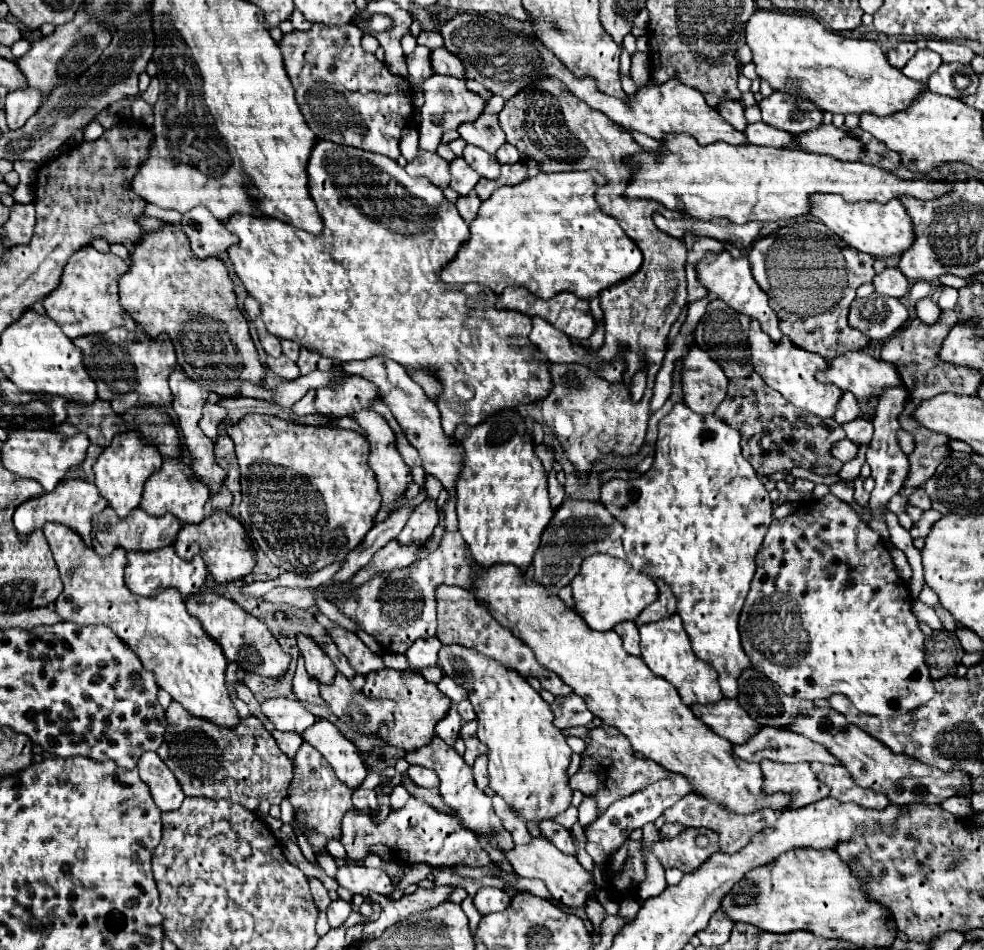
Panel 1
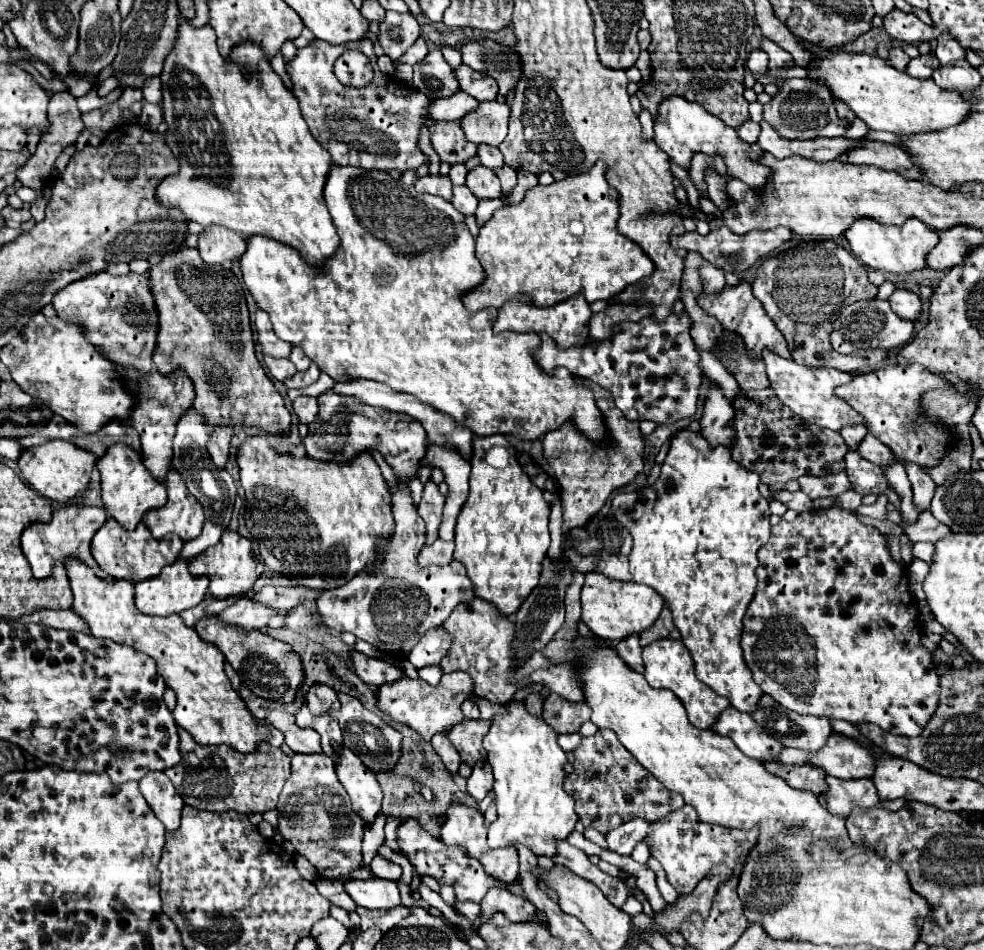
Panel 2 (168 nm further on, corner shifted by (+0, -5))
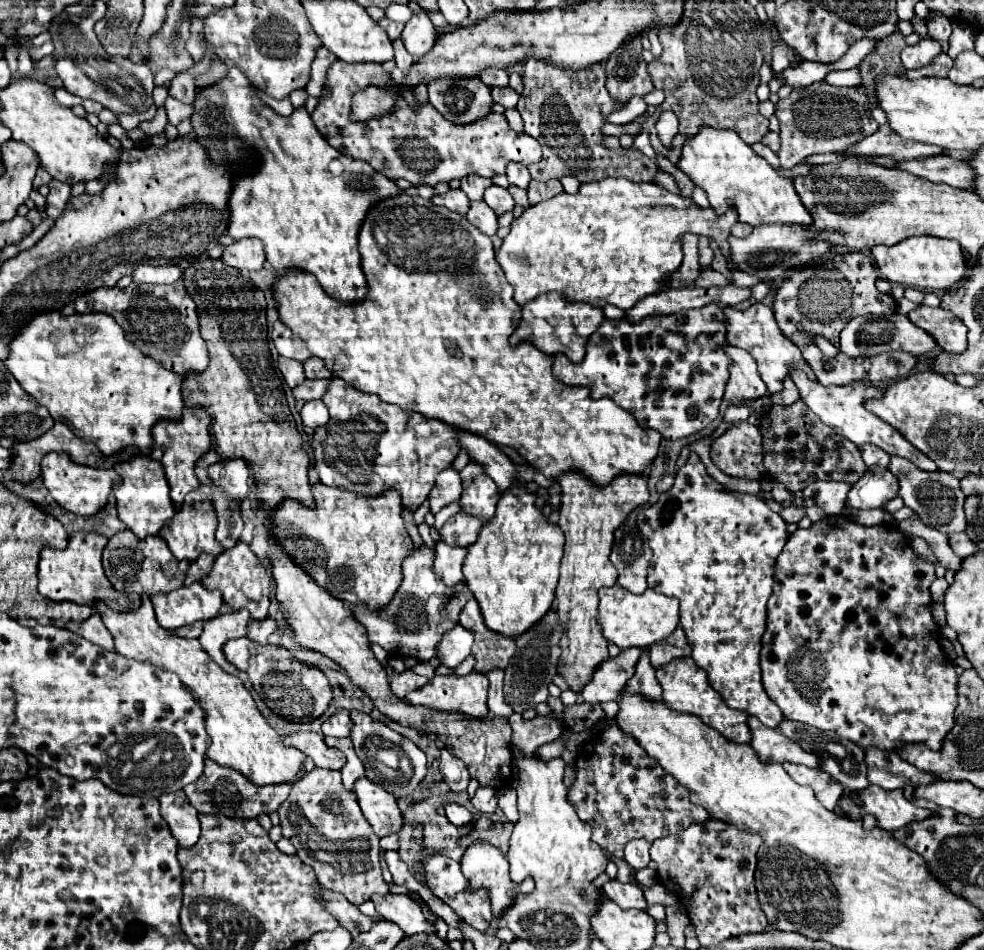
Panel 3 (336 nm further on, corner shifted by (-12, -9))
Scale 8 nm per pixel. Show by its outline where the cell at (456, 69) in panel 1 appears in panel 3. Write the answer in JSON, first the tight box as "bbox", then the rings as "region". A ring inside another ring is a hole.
{"bbox":[494,87,520,109],"region":[[[494,87],[494,103],[500,103],[504,109],[516,109],[516,103],[520,99],[520,95],[516,91],[512,91],[510,87]]]}

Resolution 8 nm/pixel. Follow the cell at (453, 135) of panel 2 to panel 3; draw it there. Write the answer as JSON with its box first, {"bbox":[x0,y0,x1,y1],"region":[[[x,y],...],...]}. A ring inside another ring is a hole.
{"bbox":[312,61,542,187],"region":[[[336,61],[328,71],[328,79],[326,79],[326,87],[324,87],[330,91],[330,95],[320,97],[318,107],[312,113],[312,121],[332,147],[336,147],[344,155],[368,161],[378,173],[386,175],[388,179],[392,179],[392,181],[408,179],[412,185],[434,187],[442,181],[450,183],[452,179],[462,179],[470,173],[476,173],[482,177],[502,175],[502,173],[506,173],[506,165],[510,161],[532,165],[542,159],[540,143],[526,133],[516,133],[514,129],[510,129],[510,125],[502,113],[490,113],[488,119],[480,119],[478,123],[472,123],[470,127],[454,127],[450,121],[442,119],[442,115],[438,115],[438,111],[434,111],[434,107],[430,103],[420,105],[418,111],[412,111],[408,107],[406,99],[398,97],[398,111],[394,111],[394,115],[390,115],[390,119],[370,119],[366,123],[350,123],[350,99],[354,97],[354,91],[360,91],[362,87],[368,87],[368,85],[386,83],[386,79],[390,79],[390,75],[384,73],[382,65],[376,65],[376,63],[350,65],[350,63]]]}

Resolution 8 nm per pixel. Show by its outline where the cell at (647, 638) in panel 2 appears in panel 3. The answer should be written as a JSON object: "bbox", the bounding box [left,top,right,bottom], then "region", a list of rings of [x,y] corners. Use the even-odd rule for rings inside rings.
{"bbox":[650,627,690,669],"region":[[[678,627],[662,643],[654,643],[654,647],[650,647],[650,663],[654,669],[658,669],[674,659],[682,659],[682,657],[690,657],[690,645],[686,641],[682,627]]]}

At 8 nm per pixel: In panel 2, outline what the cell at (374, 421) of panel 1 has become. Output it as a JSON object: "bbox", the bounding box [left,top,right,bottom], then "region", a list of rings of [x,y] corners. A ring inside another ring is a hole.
{"bbox":[316,477,476,657],"region":[[[396,477],[396,487],[390,487],[390,493],[396,527],[378,549],[380,561],[352,577],[350,583],[324,591],[316,603],[318,613],[330,629],[350,631],[380,651],[392,651],[388,655],[406,657],[426,631],[444,623],[456,601],[466,603],[476,595],[472,581],[466,577],[464,563],[452,559],[452,563],[444,567],[420,569],[416,561],[412,561],[410,551],[404,547],[404,529],[416,529],[418,509],[412,501],[412,491],[406,479]]]}

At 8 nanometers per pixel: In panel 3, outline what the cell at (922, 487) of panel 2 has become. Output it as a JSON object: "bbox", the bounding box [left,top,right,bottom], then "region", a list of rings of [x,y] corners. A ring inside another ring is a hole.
{"bbox":[790,371,938,471],"region":[[[792,371],[790,377],[796,383],[796,387],[800,389],[802,401],[822,419],[822,423],[826,423],[828,427],[832,427],[834,433],[846,437],[848,441],[852,441],[858,447],[862,447],[866,443],[868,445],[876,445],[882,451],[886,451],[888,455],[896,455],[896,457],[904,457],[904,459],[912,461],[918,469],[924,469],[924,471],[936,471],[938,469],[938,467],[934,467],[932,459],[928,459],[922,451],[918,451],[914,445],[910,445],[892,425],[888,425],[886,421],[878,419],[874,413],[870,413],[864,407],[864,401],[874,399],[874,397],[882,397],[884,389],[880,391],[876,387],[866,387],[862,383],[850,383],[846,387],[824,387],[818,381],[808,379],[808,375],[800,373],[800,371]]]}

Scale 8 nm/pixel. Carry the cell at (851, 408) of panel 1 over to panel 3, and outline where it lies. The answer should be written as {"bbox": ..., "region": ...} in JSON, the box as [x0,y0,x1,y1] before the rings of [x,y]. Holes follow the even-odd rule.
{"bbox":[860,445,890,467],"region":[[[866,445],[866,447],[860,447],[860,451],[862,451],[862,459],[864,459],[866,467],[874,467],[874,465],[888,467],[888,463],[890,463],[890,455],[880,451],[880,447]]]}

